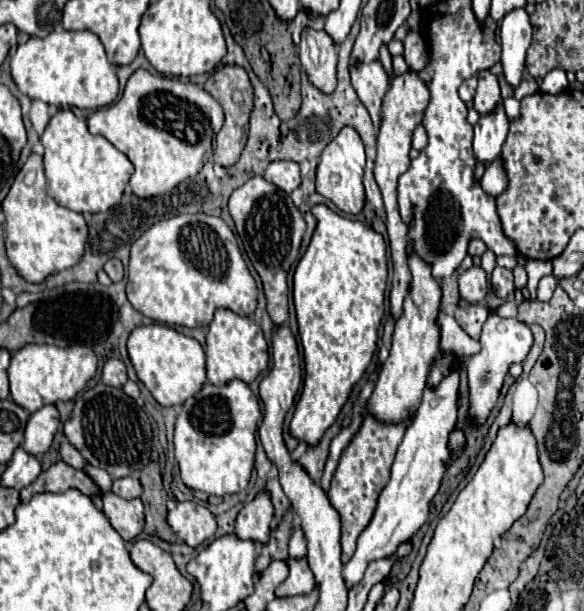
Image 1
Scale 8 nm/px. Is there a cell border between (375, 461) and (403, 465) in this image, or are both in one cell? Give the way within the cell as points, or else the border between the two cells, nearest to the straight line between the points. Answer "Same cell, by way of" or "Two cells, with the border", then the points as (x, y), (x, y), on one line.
Two cells, with the border (358, 539), (360, 533), (370, 524), (374, 516), (380, 493), (388, 484), (397, 448), (412, 419)

